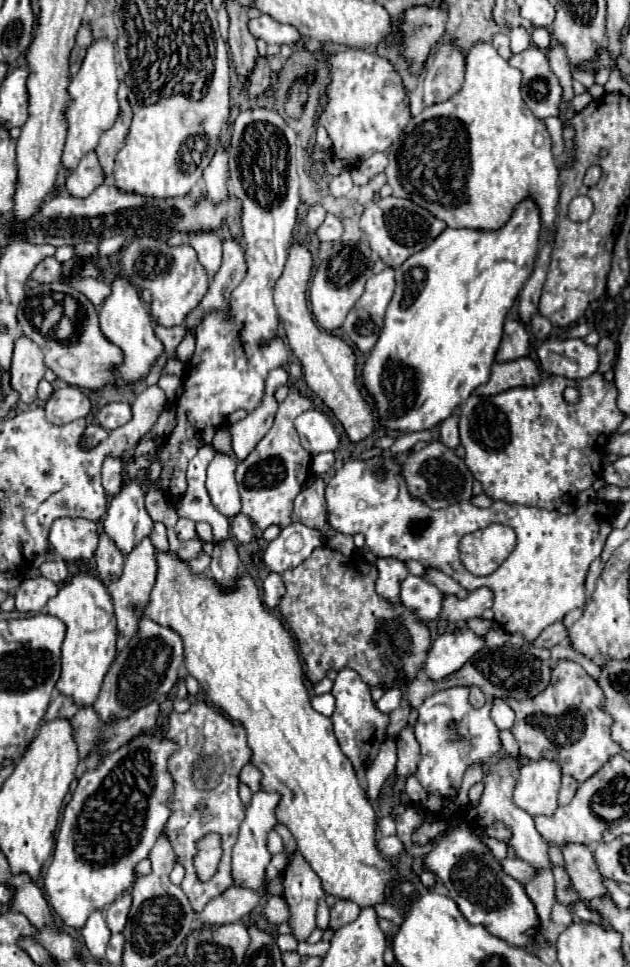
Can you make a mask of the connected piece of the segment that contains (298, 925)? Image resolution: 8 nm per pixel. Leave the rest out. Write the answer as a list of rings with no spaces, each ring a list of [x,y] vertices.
[[[295,851],[289,859],[289,865],[283,875],[283,897],[291,909],[293,935],[297,941],[305,941],[315,929],[315,909],[317,899],[325,897],[319,877],[309,867],[299,851]]]

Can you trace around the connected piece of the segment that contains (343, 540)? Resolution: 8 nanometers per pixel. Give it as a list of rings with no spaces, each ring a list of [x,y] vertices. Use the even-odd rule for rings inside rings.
[[[335,533],[327,539],[327,545],[335,551],[341,551],[343,555],[353,555],[355,545],[353,545],[353,537],[351,535],[343,535],[343,533]]]

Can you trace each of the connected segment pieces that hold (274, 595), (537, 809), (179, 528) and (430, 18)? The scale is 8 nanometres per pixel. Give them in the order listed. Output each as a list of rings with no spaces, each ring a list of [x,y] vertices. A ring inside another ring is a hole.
[[[269,573],[263,581],[263,597],[265,597],[265,603],[269,609],[273,609],[275,605],[279,605],[279,599],[283,597],[285,593],[285,585],[283,585],[283,579],[279,573]]]
[[[529,761],[521,767],[513,801],[529,815],[553,815],[557,809],[559,787],[561,765],[557,761]]]
[[[179,519],[177,521],[177,525],[175,525],[175,533],[179,533],[180,540],[190,540],[190,539],[200,539],[202,540],[197,531],[195,531],[195,521],[191,521],[191,519]]]
[[[445,5],[433,7],[413,7],[403,15],[401,33],[405,39],[405,57],[409,61],[427,61],[433,45],[445,31]]]

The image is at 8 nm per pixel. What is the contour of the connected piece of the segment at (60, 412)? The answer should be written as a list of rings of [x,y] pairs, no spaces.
[[[71,385],[55,389],[45,403],[45,417],[53,425],[65,425],[75,419],[87,417],[89,411],[91,411],[89,397],[81,389]]]

